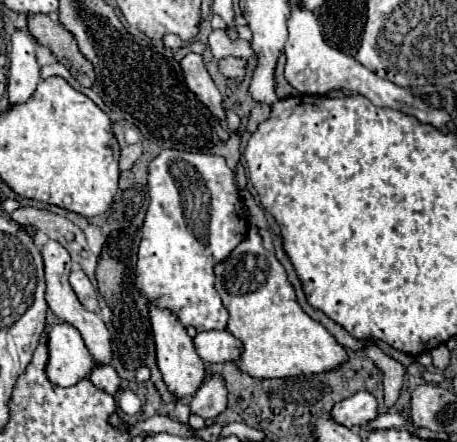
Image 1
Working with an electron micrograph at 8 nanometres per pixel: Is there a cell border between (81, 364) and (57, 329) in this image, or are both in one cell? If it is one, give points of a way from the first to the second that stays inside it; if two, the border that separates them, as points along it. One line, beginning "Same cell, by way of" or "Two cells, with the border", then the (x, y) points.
Same cell, by way of (71, 353)

